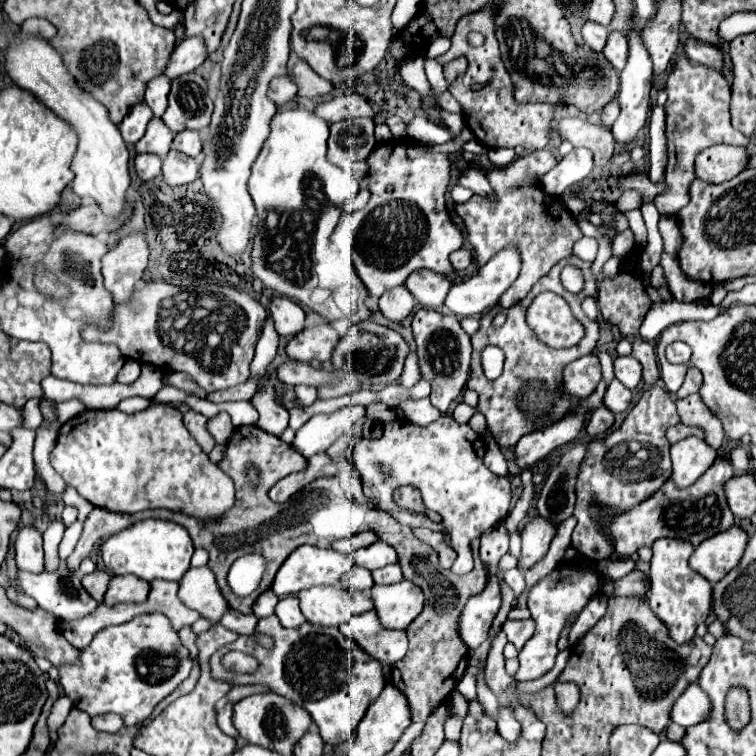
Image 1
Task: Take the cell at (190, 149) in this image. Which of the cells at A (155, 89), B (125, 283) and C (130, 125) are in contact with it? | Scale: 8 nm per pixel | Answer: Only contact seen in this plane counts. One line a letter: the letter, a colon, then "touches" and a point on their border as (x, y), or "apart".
A: apart
B: apart
C: apart

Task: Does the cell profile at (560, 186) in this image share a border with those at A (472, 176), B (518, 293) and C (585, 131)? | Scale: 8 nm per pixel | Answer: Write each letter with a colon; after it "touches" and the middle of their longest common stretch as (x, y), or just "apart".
A: apart
B: touches (542, 185)
C: touches (592, 155)

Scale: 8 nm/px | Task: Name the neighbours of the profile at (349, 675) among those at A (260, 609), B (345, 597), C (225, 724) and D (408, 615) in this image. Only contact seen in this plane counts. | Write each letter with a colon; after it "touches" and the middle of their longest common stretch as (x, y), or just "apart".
A: touches (267, 615)
B: touches (322, 624)
C: touches (255, 683)
D: apart

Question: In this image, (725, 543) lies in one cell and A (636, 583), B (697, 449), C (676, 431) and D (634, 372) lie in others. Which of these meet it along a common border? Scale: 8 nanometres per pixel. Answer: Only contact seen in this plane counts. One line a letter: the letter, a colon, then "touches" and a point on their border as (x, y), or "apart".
A: apart
B: apart
C: apart
D: apart

